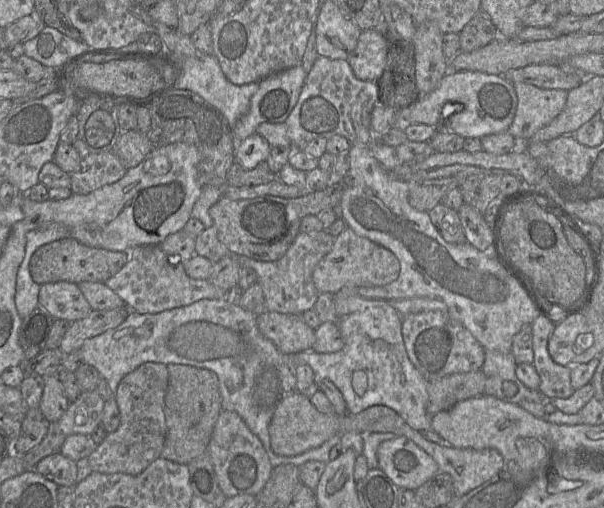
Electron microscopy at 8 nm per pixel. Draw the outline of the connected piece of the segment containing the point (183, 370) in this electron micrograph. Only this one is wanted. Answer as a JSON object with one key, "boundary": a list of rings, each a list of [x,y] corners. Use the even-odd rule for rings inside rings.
{"boundary":[[[167,365],[169,379],[164,401],[167,435],[161,457],[186,464],[207,451],[218,416],[222,411],[219,380],[212,370],[192,365]]]}

